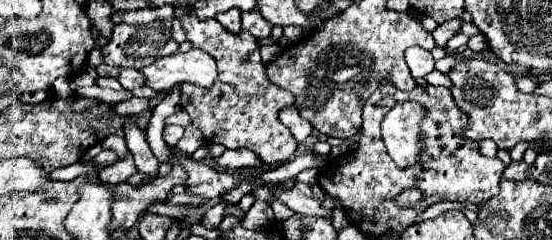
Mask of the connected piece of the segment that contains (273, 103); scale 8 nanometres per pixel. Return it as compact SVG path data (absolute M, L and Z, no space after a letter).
M180 16L186 40L192 48L200 48L214 56L218 66L218 78L214 86L200 88L188 84L182 88L182 108L190 114L194 126L200 128L206 140L220 142L226 148L250 148L264 164L282 164L296 152L296 140L292 132L278 120L278 112L284 106L294 104L294 96L288 90L278 88L266 76L266 66L260 60L260 46L248 32L226 32L218 20L198 20L198 16Z

